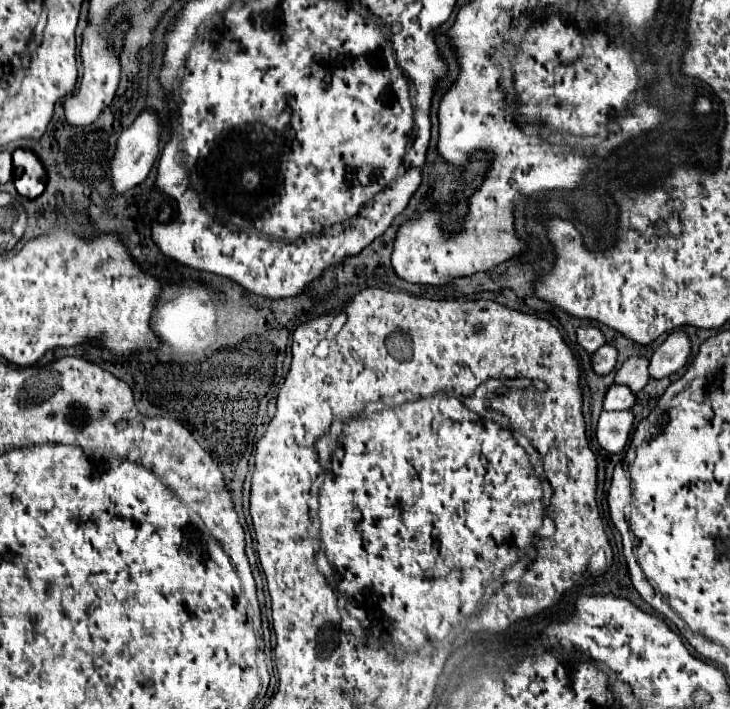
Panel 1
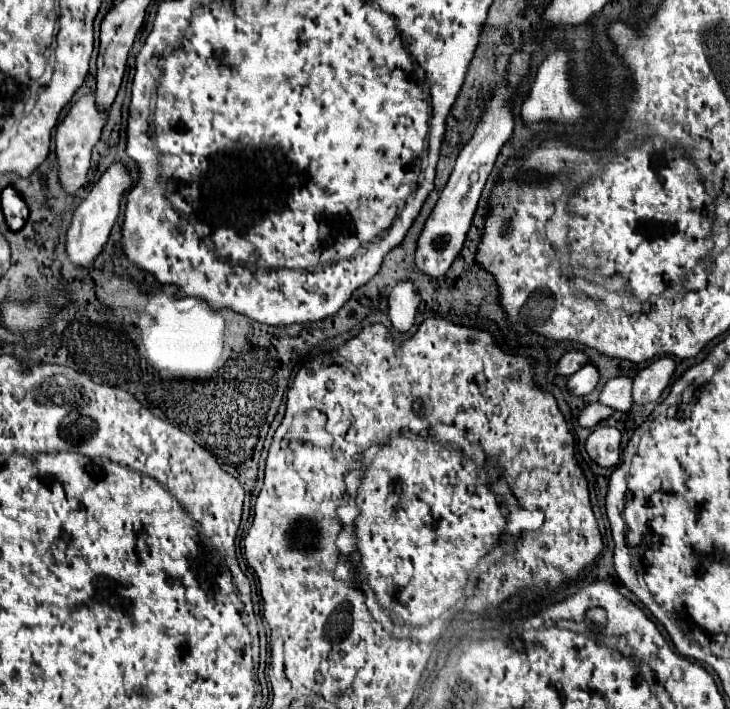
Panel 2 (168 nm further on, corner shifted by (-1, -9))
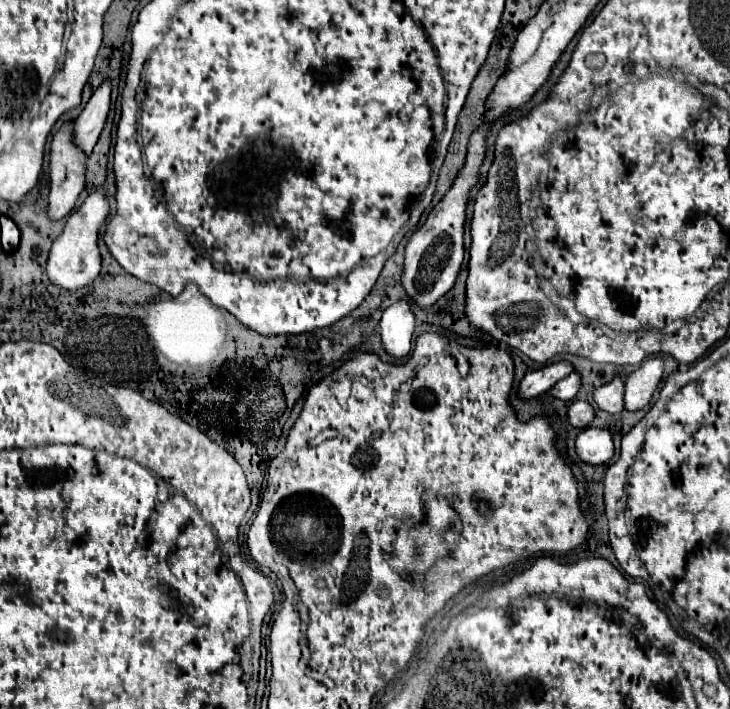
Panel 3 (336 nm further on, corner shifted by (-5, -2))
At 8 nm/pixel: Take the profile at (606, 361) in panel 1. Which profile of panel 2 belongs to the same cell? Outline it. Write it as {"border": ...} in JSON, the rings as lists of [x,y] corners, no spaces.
{"border":[[[586,364],[582,370],[578,370],[568,378],[568,390],[574,396],[586,396],[596,388],[598,380],[600,380],[600,370],[594,364]]]}

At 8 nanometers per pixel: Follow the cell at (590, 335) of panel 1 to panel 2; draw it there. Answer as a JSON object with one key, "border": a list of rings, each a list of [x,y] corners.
{"border":[[[568,350],[562,358],[560,358],[560,362],[558,362],[558,366],[556,366],[556,372],[558,374],[566,374],[566,376],[572,376],[574,372],[578,372],[582,366],[586,366],[588,364],[588,354],[584,352],[584,350]]]}

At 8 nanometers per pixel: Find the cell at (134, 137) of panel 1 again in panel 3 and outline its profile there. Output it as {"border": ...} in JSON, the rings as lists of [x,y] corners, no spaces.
{"border":[[[92,193],[84,201],[84,205],[68,217],[64,231],[52,243],[52,249],[50,249],[50,255],[48,255],[46,273],[48,273],[48,279],[54,287],[72,293],[72,291],[78,291],[78,289],[86,289],[96,281],[96,277],[100,273],[98,233],[100,233],[100,227],[104,225],[108,215],[110,215],[110,207],[108,207],[106,197],[102,193]]]}

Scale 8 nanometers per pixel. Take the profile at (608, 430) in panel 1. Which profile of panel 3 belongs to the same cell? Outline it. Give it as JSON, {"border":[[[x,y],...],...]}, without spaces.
{"border":[[[586,427],[578,433],[574,443],[576,455],[588,463],[588,465],[602,465],[612,459],[614,455],[614,443],[608,429],[596,429]]]}

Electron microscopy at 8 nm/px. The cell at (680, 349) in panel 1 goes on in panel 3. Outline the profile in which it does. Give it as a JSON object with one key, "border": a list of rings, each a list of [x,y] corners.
{"border":[[[652,357],[646,363],[642,363],[636,371],[626,375],[626,381],[624,381],[624,409],[626,411],[644,409],[650,403],[662,379],[662,371],[664,371],[664,361],[660,357]]]}

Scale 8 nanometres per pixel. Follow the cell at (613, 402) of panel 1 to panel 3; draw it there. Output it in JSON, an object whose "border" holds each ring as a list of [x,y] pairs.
{"border":[[[574,401],[568,407],[568,423],[572,427],[578,427],[578,429],[588,427],[590,421],[592,421],[592,415],[594,415],[592,407],[588,403],[584,403],[584,401]]]}

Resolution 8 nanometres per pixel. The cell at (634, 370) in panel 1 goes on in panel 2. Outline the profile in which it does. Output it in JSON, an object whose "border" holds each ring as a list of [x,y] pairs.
{"border":[[[616,376],[608,380],[604,390],[600,392],[600,402],[618,412],[628,412],[632,408],[632,378]]]}

